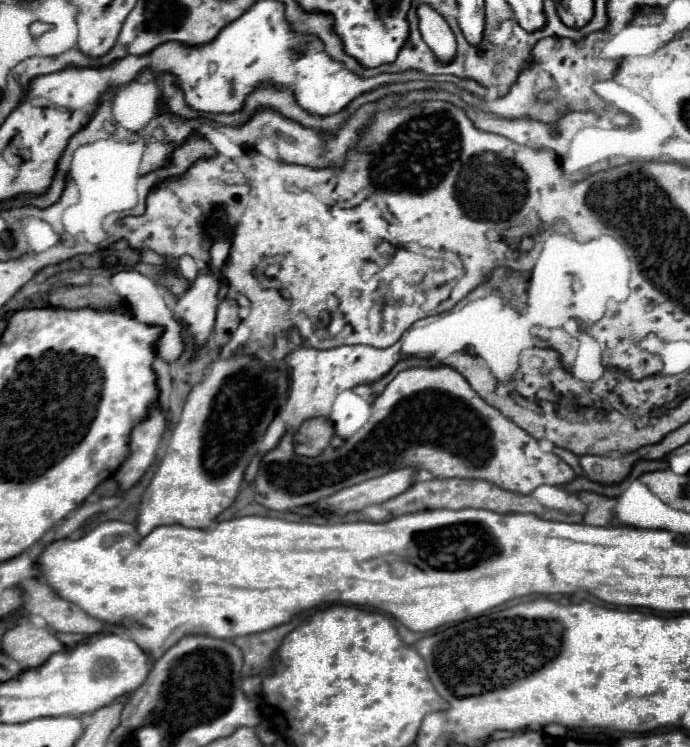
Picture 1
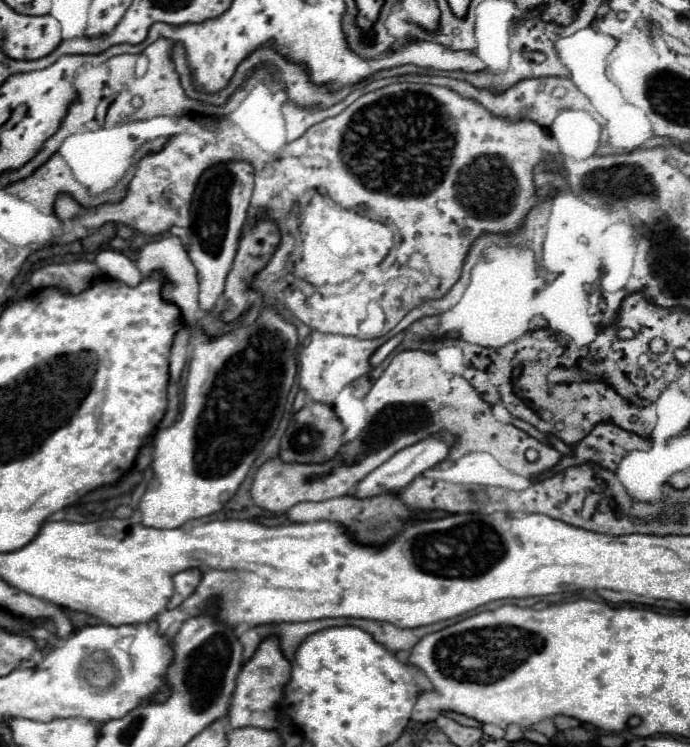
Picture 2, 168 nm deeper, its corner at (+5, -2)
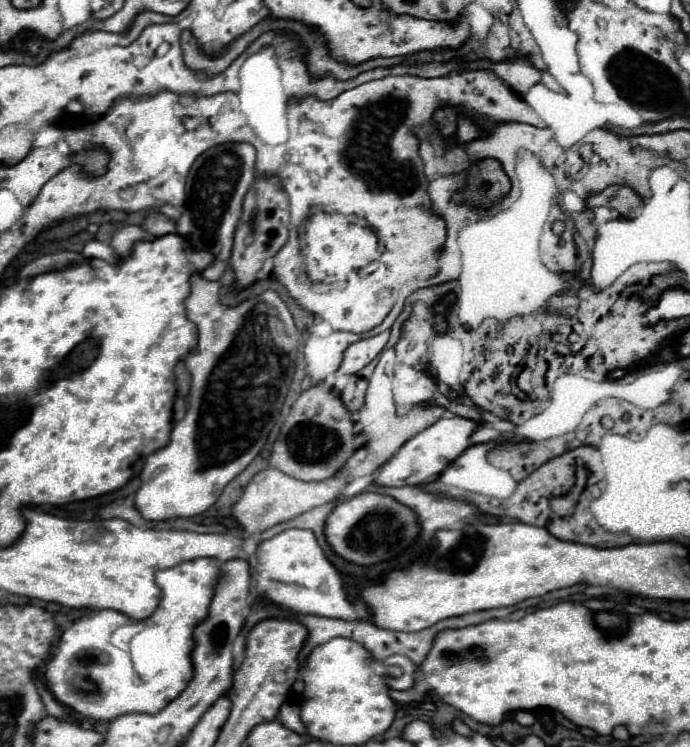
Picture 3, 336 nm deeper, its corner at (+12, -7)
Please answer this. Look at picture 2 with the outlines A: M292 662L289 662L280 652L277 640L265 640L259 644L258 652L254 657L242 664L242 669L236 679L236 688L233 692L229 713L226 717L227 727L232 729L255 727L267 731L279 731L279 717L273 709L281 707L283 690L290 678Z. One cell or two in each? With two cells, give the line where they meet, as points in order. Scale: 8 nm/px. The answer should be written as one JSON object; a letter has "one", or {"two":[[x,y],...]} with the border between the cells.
{"A":"one"}

